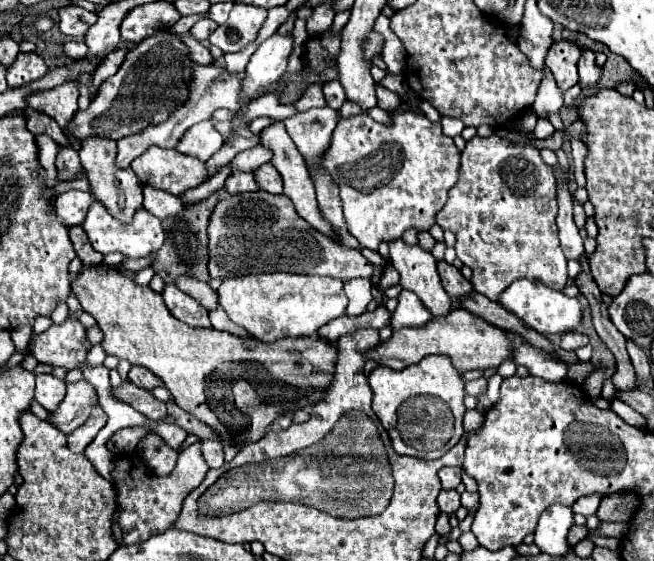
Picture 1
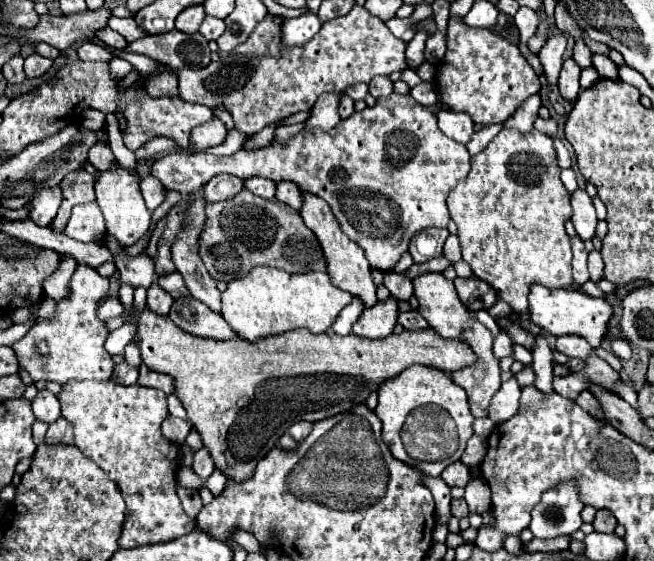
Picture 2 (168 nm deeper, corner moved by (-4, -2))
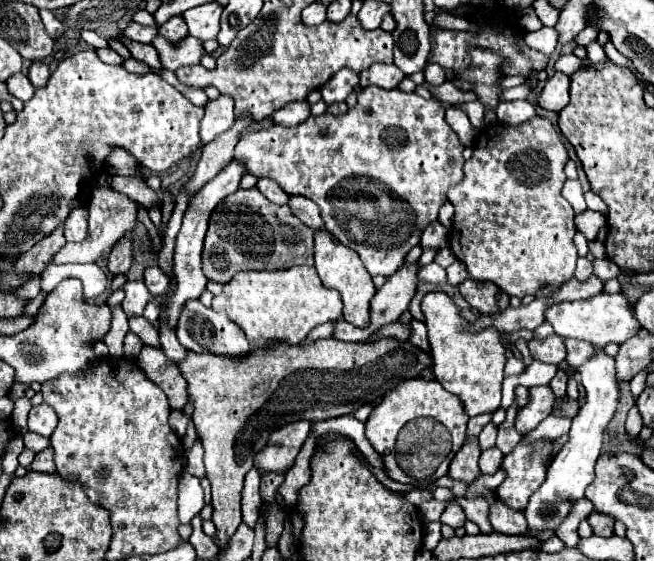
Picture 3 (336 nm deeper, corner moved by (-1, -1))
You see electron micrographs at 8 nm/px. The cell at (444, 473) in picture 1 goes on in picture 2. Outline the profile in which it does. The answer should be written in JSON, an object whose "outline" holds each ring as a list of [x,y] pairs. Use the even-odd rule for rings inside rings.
{"outline":[[[454,462],[450,464],[444,472],[442,472],[442,480],[448,486],[466,486],[470,476],[468,476],[468,466],[462,462]]]}

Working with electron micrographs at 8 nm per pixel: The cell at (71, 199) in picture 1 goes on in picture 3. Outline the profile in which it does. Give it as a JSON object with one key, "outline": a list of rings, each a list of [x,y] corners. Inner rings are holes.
{"outline":[[[77,207],[65,221],[65,239],[83,241],[87,237],[87,207]]]}

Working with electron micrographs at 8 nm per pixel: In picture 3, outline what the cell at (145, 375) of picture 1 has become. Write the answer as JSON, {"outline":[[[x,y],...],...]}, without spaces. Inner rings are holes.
{"outline":[[[143,347],[137,359],[145,375],[165,391],[171,407],[185,407],[189,403],[187,381],[183,379],[175,361],[167,359],[167,355],[163,355],[161,349]]]}

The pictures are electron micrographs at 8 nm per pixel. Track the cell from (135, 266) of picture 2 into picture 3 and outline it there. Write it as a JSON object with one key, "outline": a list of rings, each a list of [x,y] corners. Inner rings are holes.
{"outline":[[[127,281],[123,285],[123,289],[127,293],[125,301],[121,303],[123,311],[127,313],[127,317],[141,317],[147,301],[151,297],[149,291],[147,291],[147,287],[143,285],[143,281]]]}

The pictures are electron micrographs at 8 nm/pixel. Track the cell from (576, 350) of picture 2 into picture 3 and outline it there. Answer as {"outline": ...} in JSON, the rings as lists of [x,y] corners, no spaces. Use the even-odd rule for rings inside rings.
{"outline":[[[551,335],[547,339],[533,339],[527,343],[527,347],[535,361],[553,363],[553,365],[559,365],[561,361],[565,361],[565,347],[559,335]]]}

